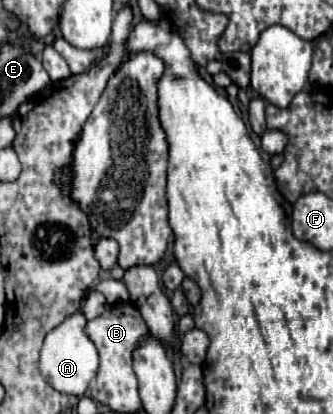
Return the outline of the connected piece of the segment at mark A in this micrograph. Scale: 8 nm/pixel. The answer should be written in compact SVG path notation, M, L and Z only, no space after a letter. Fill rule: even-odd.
M82 311L68 315L60 325L56 325L46 335L42 351L40 351L40 371L46 379L46 383L66 395L82 397L98 371L98 351L96 351L94 343L90 341L90 337L84 333L86 323L88 321Z

